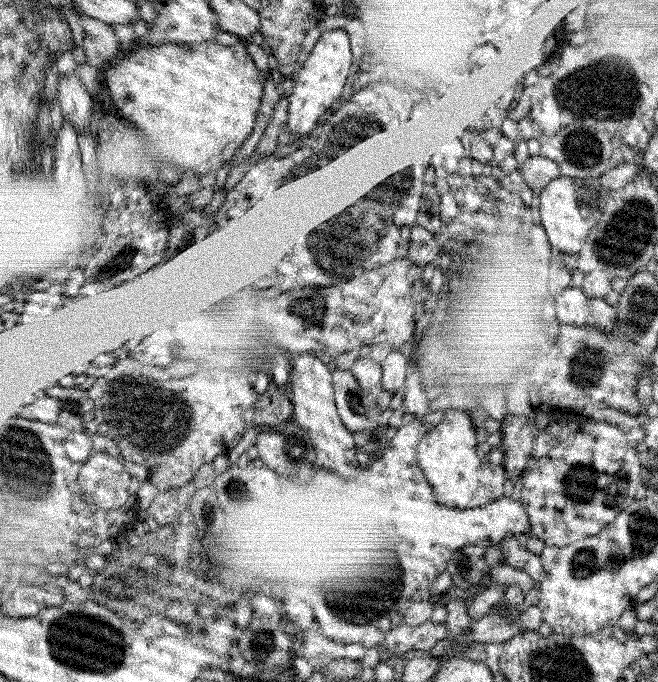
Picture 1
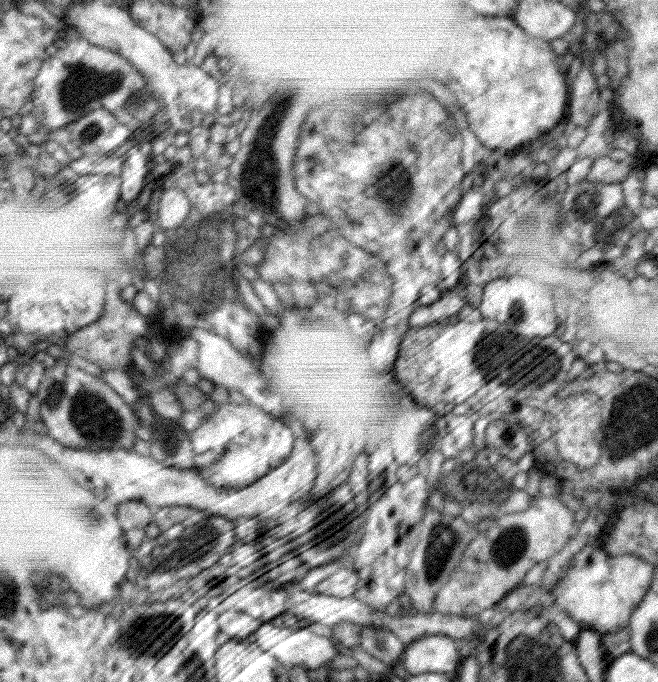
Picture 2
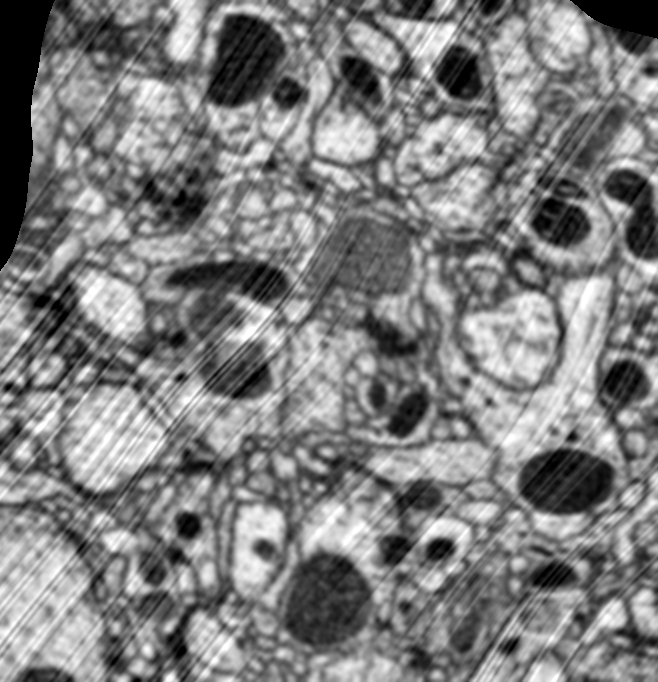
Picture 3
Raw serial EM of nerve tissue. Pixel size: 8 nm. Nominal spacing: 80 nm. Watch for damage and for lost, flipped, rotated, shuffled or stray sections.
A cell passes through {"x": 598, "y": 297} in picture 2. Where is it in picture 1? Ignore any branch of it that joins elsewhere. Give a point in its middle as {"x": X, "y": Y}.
{"x": 40, "y": 306}

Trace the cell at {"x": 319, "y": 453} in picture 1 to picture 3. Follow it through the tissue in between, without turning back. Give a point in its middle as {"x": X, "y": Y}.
{"x": 457, "y": 462}

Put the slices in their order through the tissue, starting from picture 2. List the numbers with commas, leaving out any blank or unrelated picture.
2, 3, 1

